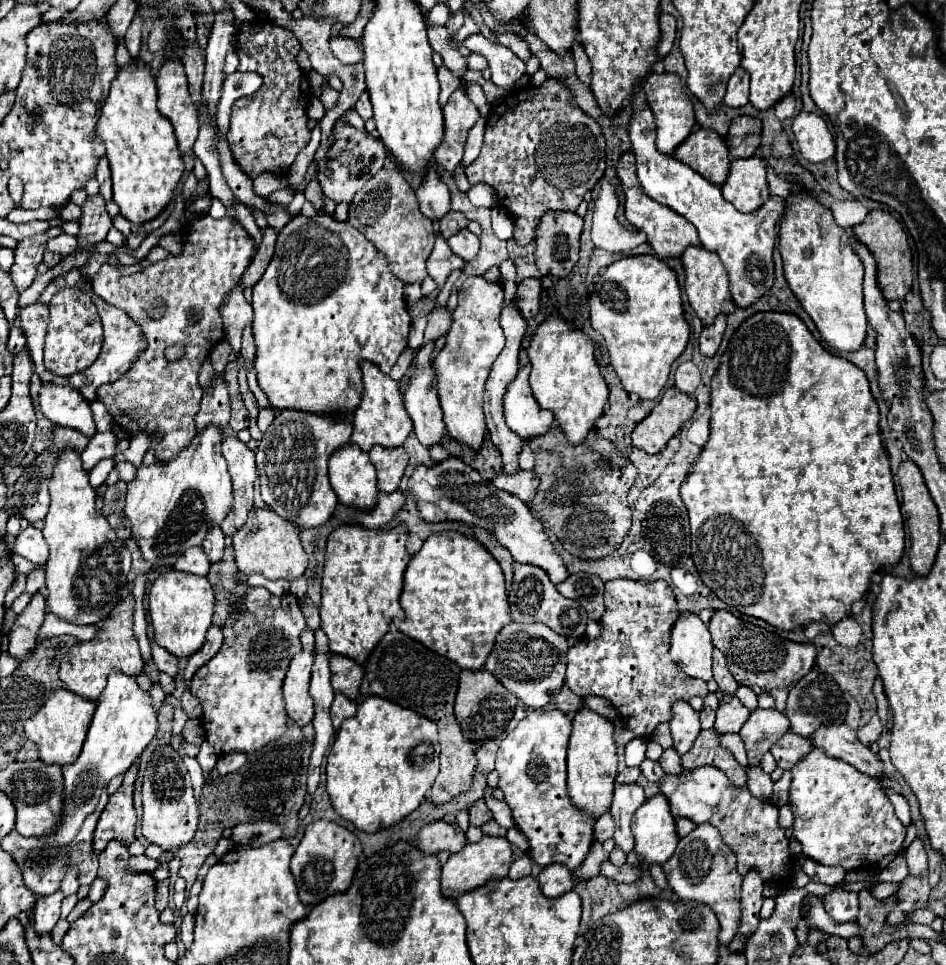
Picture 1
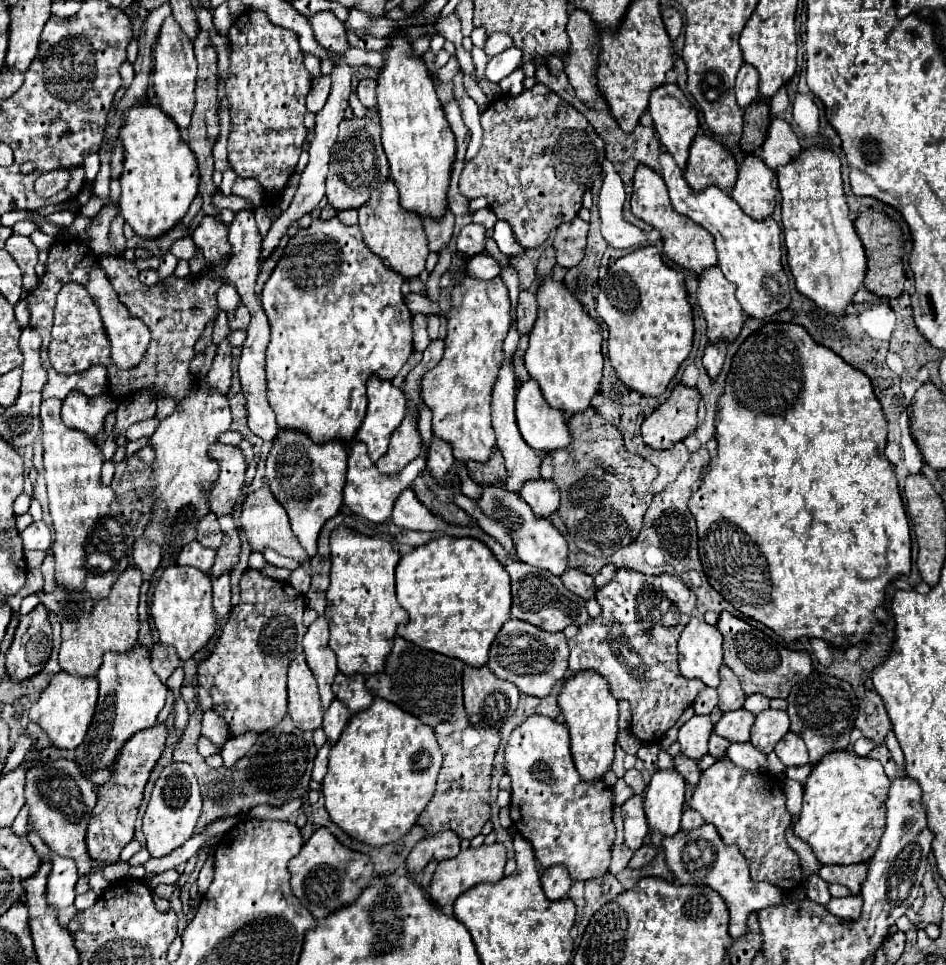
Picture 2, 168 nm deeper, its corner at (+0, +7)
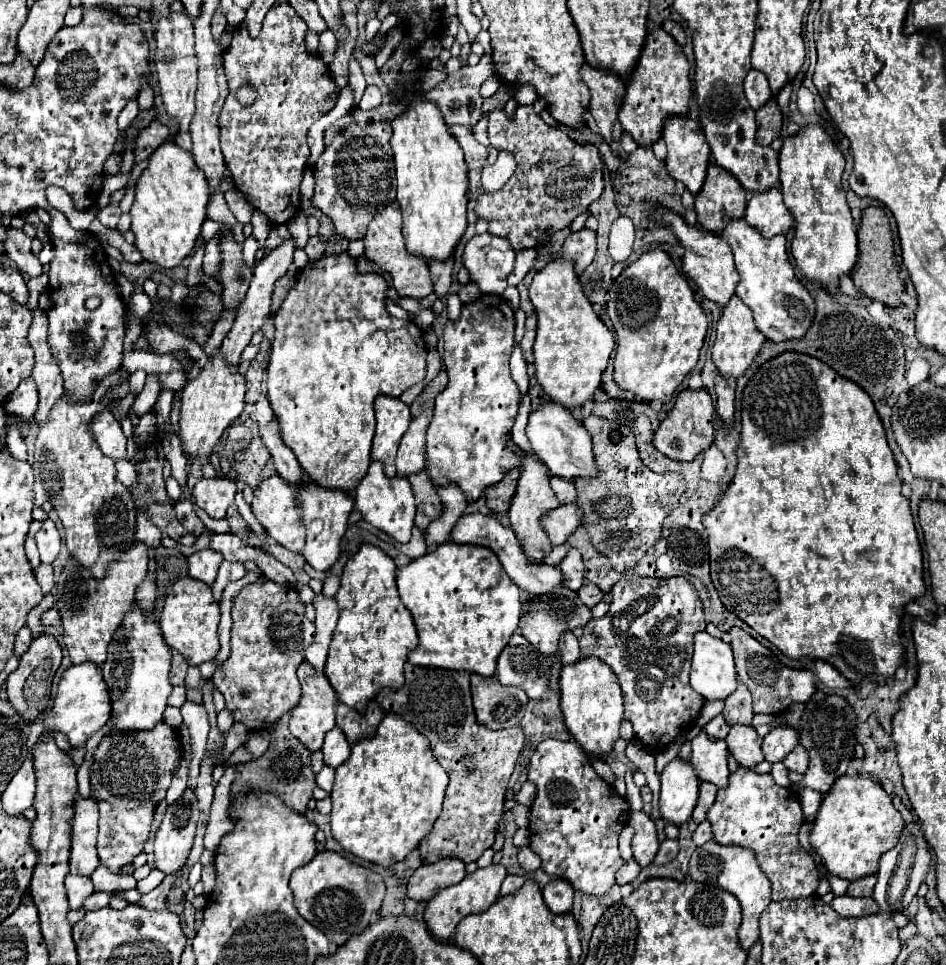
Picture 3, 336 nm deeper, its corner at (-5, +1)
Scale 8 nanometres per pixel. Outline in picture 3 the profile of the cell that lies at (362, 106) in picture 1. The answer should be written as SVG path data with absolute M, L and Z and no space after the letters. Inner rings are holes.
M367 85L365 93L363 93L363 99L359 103L359 109L369 111L369 109L375 109L379 103L381 103L381 91L375 85Z

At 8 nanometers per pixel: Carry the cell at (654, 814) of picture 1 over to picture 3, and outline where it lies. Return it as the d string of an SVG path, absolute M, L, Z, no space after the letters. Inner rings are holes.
M673 759L661 773L661 799L659 811L665 823L685 823L697 803L699 779L689 761Z

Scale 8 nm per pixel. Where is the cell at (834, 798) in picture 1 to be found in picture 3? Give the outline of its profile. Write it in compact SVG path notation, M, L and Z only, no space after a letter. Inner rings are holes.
M845 775L837 777L823 797L809 833L809 843L829 873L855 881L875 873L879 857L897 843L903 825L903 817L891 803L891 795L887 795L879 783L861 775Z

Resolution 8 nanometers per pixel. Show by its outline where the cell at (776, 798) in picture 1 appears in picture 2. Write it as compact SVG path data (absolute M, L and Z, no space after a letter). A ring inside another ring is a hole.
M800 765L800 767L788 767L786 769L786 777L794 779L794 781L800 781L800 783L806 781L808 773L810 773L810 765Z

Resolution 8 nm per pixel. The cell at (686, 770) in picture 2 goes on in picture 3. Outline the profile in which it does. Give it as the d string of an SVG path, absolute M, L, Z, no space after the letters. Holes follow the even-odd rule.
M701 781L701 785L699 785L699 801L697 801L695 811L693 811L693 819L695 819L697 823L701 823L701 821L705 819L707 809L709 809L709 807L713 805L713 801L715 801L715 793L717 793L717 787L715 787L715 785L711 785L711 783L707 783L707 781Z

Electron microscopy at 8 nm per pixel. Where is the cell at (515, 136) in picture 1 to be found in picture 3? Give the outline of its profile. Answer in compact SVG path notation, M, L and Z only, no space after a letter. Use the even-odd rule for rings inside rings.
M519 105L513 117L509 117L503 109L493 111L489 115L487 133L489 133L489 143L497 151L511 151L515 155L517 169L499 191L489 193L483 187L477 189L475 213L477 217L489 223L489 233L505 237L515 253L525 249L535 249L539 241L543 241L545 237L553 237L557 231L569 227L573 219L579 213L583 213L603 193L603 175L601 175L603 159L599 155L599 149L591 143L581 145L573 141L561 127L549 127L535 111L531 111L531 107Z

